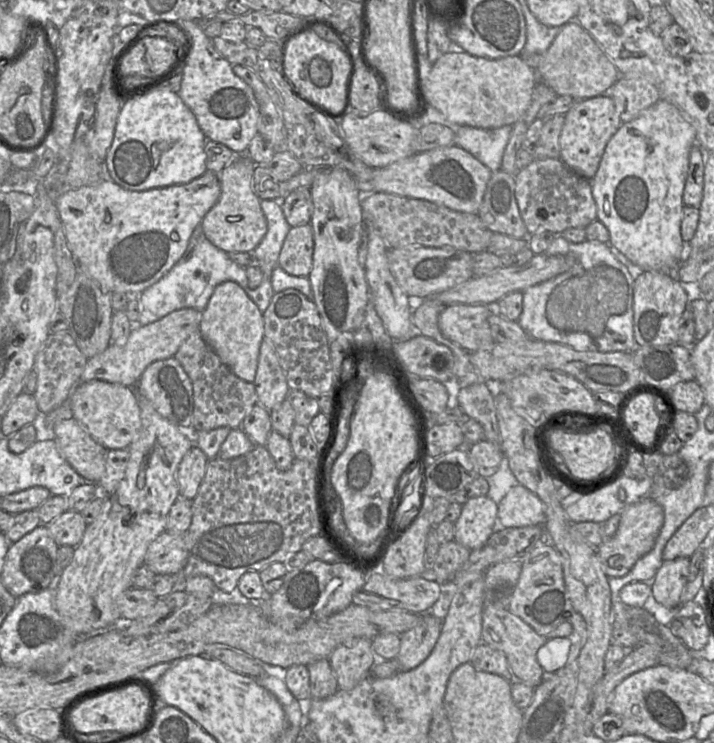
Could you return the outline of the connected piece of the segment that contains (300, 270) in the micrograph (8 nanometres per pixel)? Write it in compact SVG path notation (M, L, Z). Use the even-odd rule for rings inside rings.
M311 224L291 227L280 251L278 266L292 276L308 277L312 271L313 252Z

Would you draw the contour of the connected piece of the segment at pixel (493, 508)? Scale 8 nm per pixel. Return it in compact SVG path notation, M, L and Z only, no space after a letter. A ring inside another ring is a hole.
M486 496L470 498L454 523L454 541L470 551L483 545L497 528L498 505Z

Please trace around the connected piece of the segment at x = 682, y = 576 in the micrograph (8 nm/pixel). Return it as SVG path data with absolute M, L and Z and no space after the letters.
M689 558L663 561L651 581L653 599L668 609L676 609L681 604L681 595L688 582Z

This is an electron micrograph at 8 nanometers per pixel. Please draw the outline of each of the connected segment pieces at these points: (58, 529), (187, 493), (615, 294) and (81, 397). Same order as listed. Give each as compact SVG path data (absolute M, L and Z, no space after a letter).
M71 510L65 511L46 526L59 547L73 548L79 545L87 528L82 514Z
M195 444L182 458L177 469L180 498L192 501L206 473L209 459Z
M557 235L551 242L546 251L542 254L553 255L573 255L576 258L576 264L567 272L562 273L545 282L531 286L523 291L523 310L518 319L519 325L527 335L536 340L544 342L555 342L572 347L576 351L598 351L598 352L633 352L637 347L633 332L633 290L635 281L635 272L632 264L619 252L615 252L609 243L599 241L585 240L581 243L572 243L563 236Z
M102 380L79 382L69 396L73 418L107 450L127 449L138 438L142 422L133 387Z

